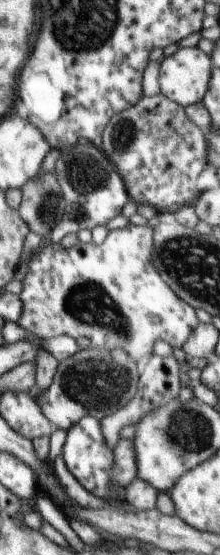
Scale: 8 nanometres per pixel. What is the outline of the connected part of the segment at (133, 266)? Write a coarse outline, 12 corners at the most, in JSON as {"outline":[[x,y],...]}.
{"outline":[[150,226],[27,263],[16,323],[139,368],[200,322],[151,264]]}

